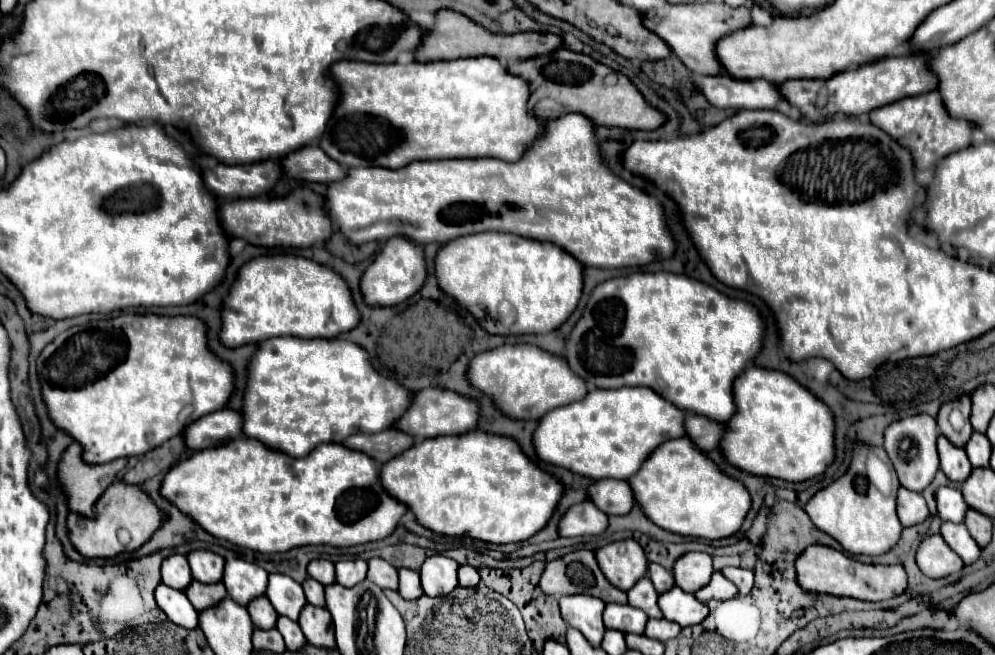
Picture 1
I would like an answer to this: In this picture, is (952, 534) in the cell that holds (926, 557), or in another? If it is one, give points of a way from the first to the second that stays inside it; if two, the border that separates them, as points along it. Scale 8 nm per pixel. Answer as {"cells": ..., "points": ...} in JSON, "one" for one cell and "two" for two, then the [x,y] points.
{"cells":"two","points":[[939,534],[943,537],[943,540],[945,540],[945,542],[947,542],[947,544],[961,557],[961,560],[963,560],[964,565]]}

